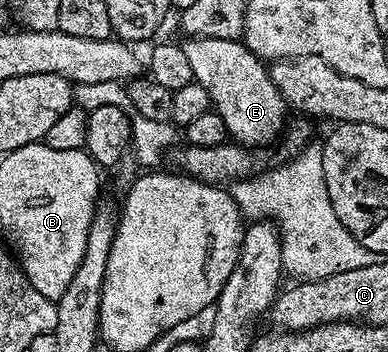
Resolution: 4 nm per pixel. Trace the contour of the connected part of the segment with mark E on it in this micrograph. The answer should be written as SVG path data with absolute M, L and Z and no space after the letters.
M188 37L183 46L193 81L206 87L208 100L216 113L222 115L222 123L226 123L233 142L264 147L267 141L275 142L281 136L286 125L284 97L278 87L274 87L272 74L265 62L254 56L244 46L243 40Z

